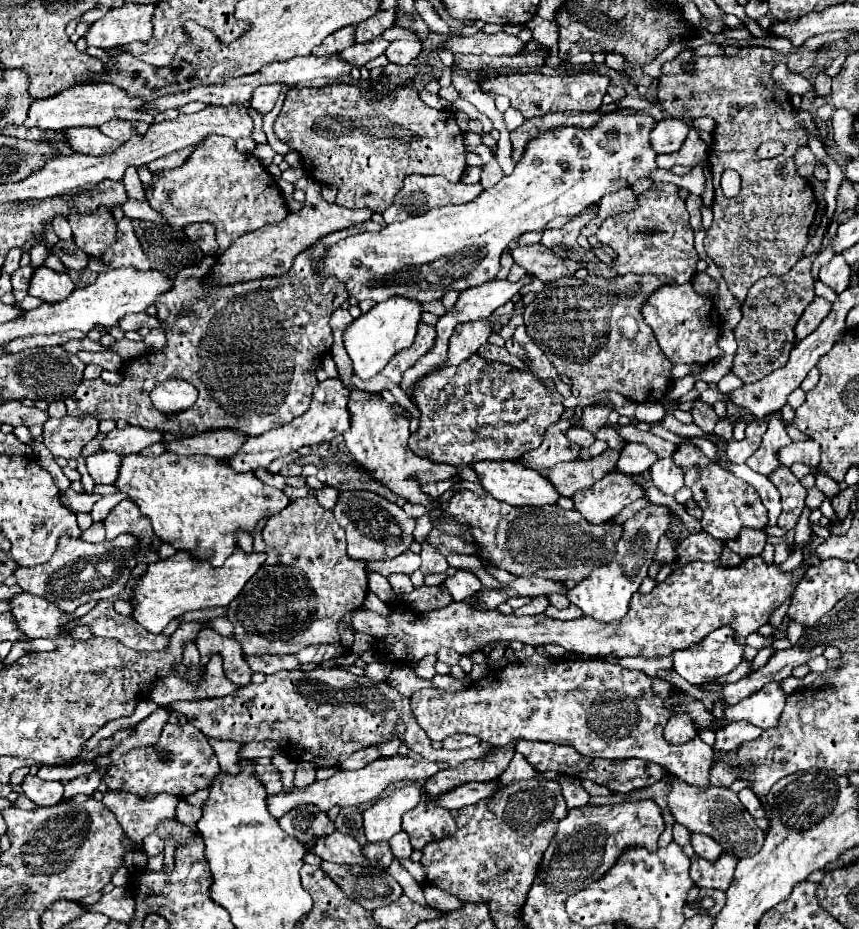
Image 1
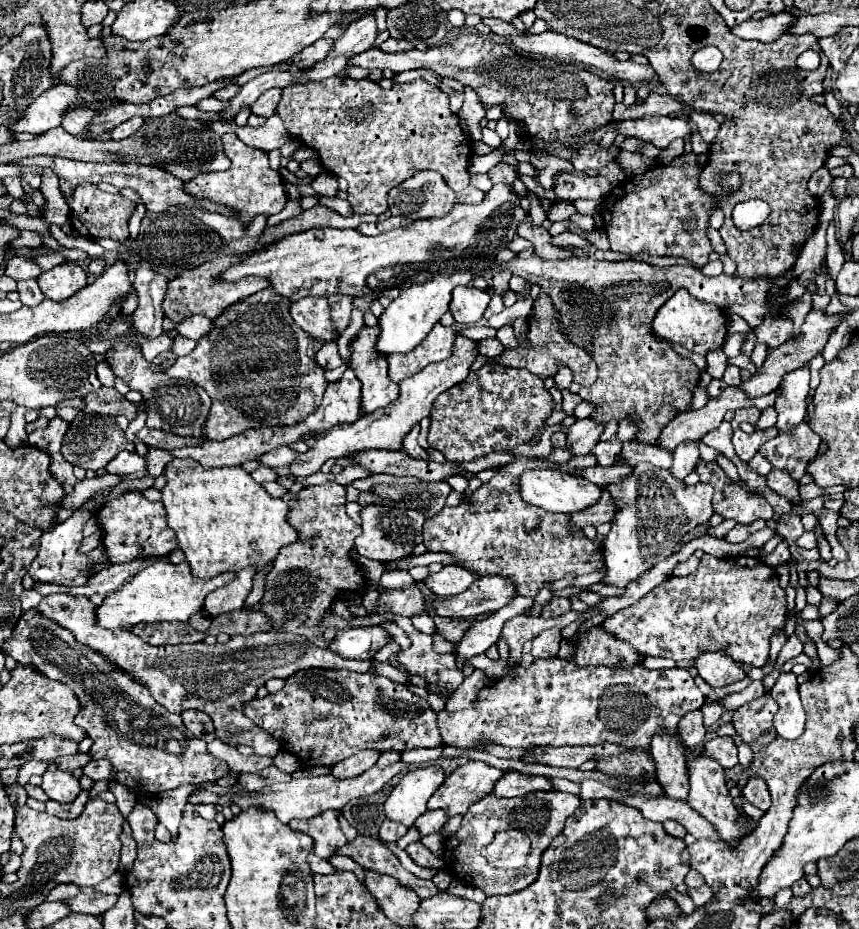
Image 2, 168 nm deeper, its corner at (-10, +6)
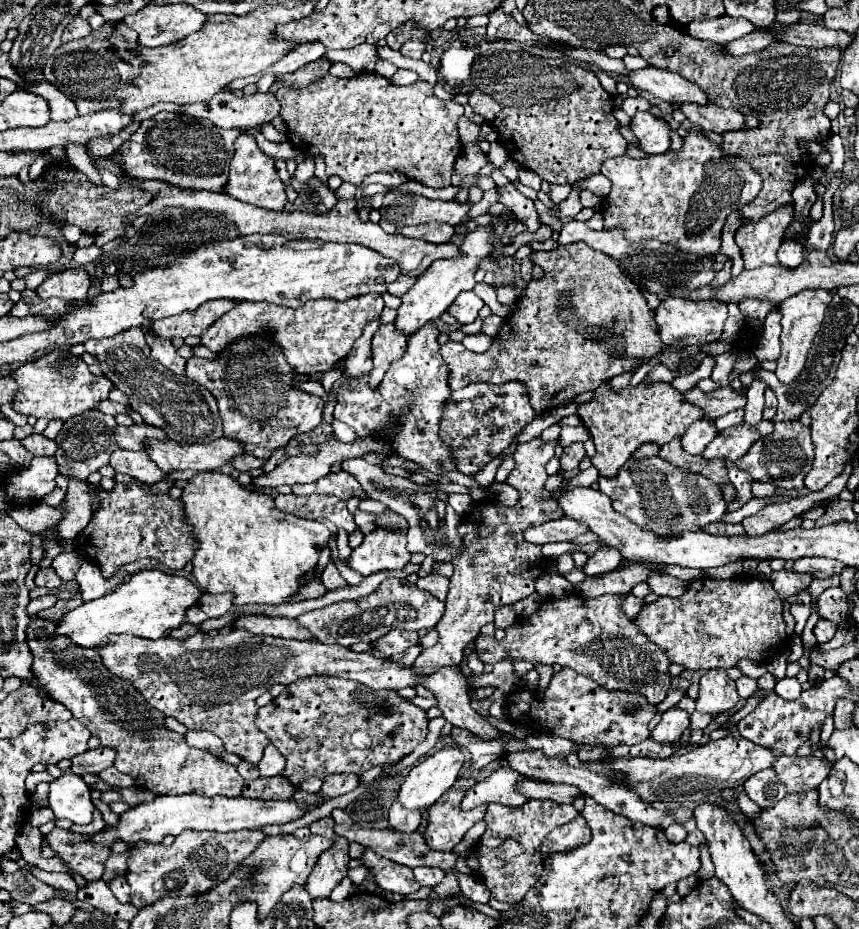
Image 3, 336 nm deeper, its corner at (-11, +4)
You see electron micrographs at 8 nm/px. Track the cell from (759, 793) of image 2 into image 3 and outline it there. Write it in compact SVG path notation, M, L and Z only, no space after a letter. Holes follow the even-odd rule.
M774 769L758 771L754 777L750 777L744 783L744 789L746 789L746 795L762 809L776 805L786 795L786 787L778 781L778 775L774 773Z

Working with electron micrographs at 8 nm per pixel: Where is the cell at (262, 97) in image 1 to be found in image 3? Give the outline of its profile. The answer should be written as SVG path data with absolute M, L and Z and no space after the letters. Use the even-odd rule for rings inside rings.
M230 91L216 93L210 101L184 105L182 111L190 117L210 119L222 129L256 127L278 117L278 99L274 93L254 93L250 97L234 97Z

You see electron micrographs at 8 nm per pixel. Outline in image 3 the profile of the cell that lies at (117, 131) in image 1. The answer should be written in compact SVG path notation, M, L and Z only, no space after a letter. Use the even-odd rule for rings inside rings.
M130 123L128 127L124 127L120 133L112 135L112 137L98 137L98 139L92 139L88 143L88 151L92 155L100 155L100 157L106 157L110 153L114 153L124 141L130 139L130 135L138 129L138 123Z

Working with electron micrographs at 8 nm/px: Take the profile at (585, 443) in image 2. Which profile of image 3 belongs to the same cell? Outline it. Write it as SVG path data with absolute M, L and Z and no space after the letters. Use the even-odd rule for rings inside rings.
M572 443L568 447L564 447L564 453L560 457L560 463L562 463L562 469L564 471L572 471L578 467L578 463L586 457L586 451L584 451L584 445L582 443Z

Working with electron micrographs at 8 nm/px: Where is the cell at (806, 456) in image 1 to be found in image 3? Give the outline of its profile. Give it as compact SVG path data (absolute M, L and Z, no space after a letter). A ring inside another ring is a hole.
M782 421L776 423L774 433L766 439L756 441L746 457L738 459L736 465L746 469L754 481L774 481L782 489L802 489L804 477L810 471L810 465L814 461L814 443L810 437L810 429L804 427L800 421Z

